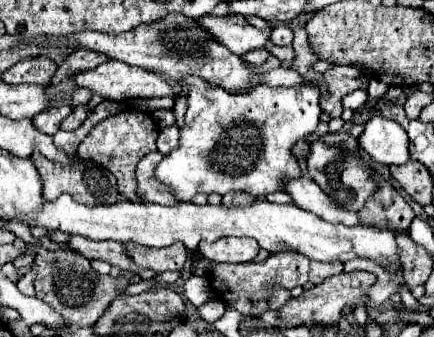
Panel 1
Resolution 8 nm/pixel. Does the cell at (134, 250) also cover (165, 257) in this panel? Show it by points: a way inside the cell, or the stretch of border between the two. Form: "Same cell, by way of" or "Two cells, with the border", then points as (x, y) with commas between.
Same cell, by way of (149, 253)

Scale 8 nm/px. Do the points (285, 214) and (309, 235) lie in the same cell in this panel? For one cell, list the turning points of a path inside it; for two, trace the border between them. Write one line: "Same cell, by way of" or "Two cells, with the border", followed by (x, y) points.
Same cell, by way of (289, 233)

